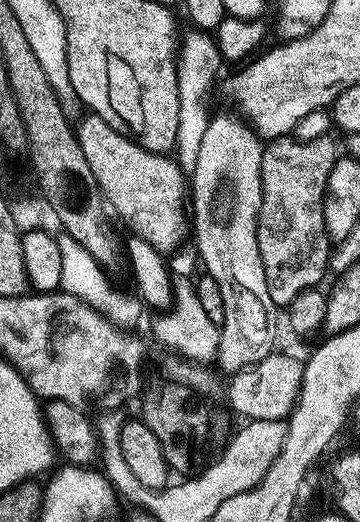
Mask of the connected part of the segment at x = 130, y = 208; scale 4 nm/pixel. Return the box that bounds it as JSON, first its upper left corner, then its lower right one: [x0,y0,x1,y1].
[75,116,186,255]

